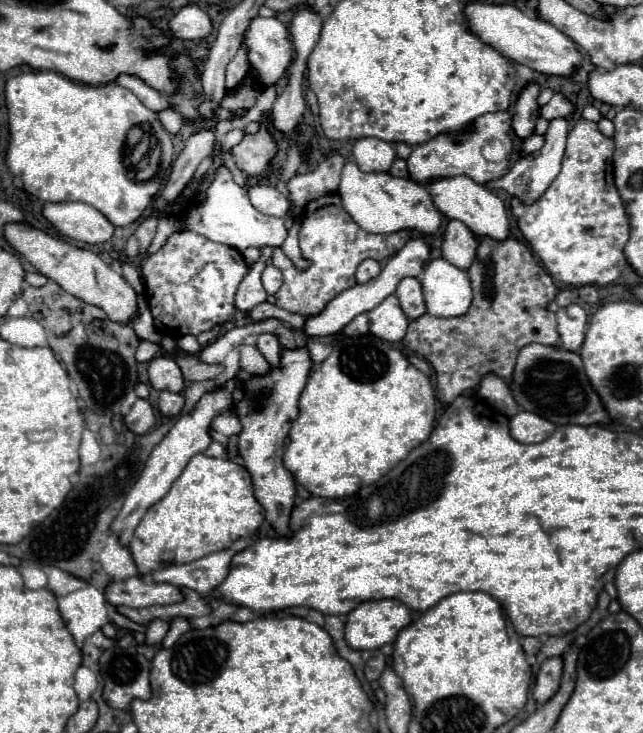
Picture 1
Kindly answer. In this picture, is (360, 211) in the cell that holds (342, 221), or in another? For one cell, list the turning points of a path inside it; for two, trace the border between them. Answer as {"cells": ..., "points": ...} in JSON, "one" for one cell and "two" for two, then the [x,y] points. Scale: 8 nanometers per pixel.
{"cells":"two","points":[[337,193],[342,199],[344,210],[365,231],[372,234],[393,234],[400,230],[411,231]]}

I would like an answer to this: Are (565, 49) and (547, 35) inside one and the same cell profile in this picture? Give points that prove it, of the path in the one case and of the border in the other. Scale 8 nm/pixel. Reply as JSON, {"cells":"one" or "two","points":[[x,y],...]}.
{"cells":"one","points":[[564,52]]}

